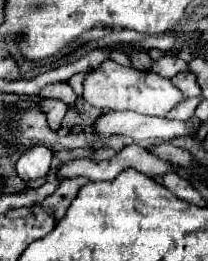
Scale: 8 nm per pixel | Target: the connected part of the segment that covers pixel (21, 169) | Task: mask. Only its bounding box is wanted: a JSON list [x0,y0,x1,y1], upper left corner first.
[16,145,52,181]

